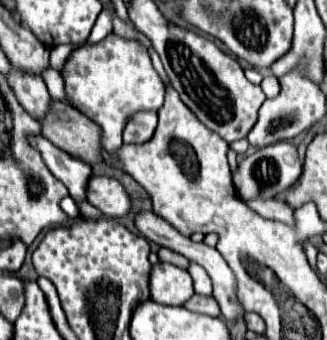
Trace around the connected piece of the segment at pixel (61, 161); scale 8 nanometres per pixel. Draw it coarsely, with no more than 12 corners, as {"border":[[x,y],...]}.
{"border":[[43,135],[33,141],[77,205],[93,171]]}

